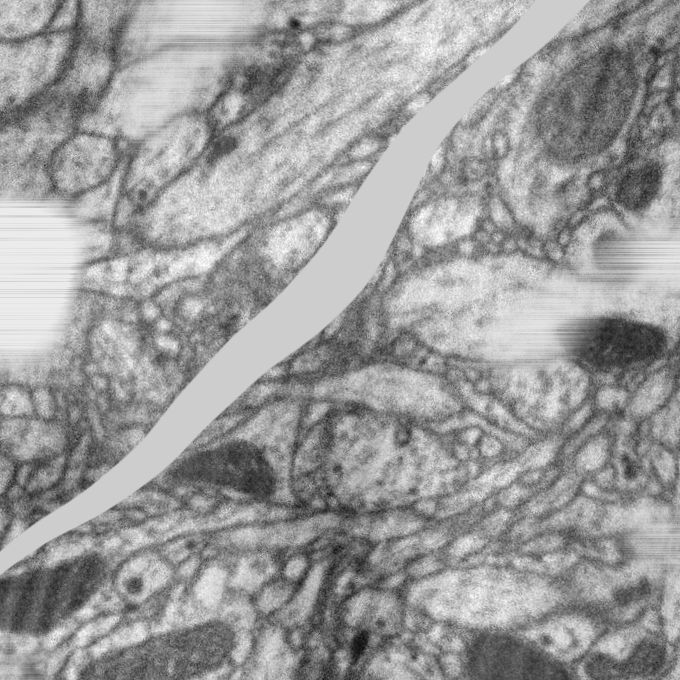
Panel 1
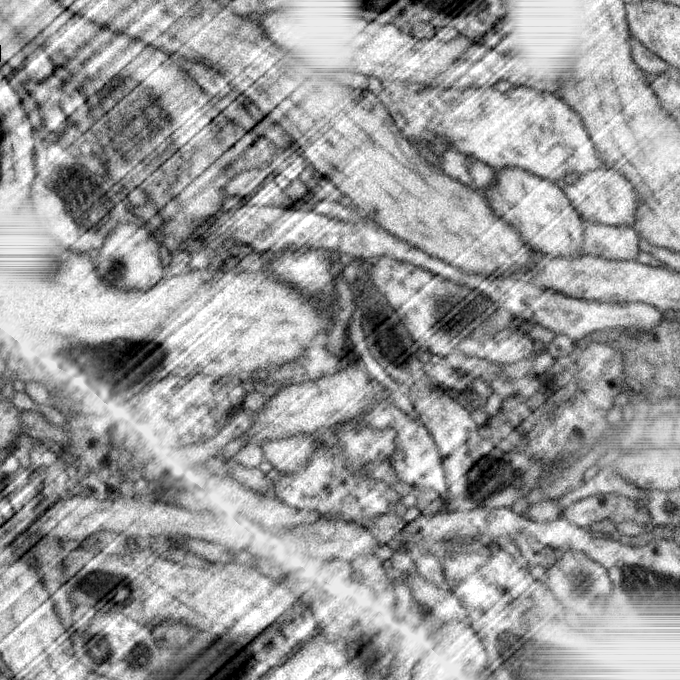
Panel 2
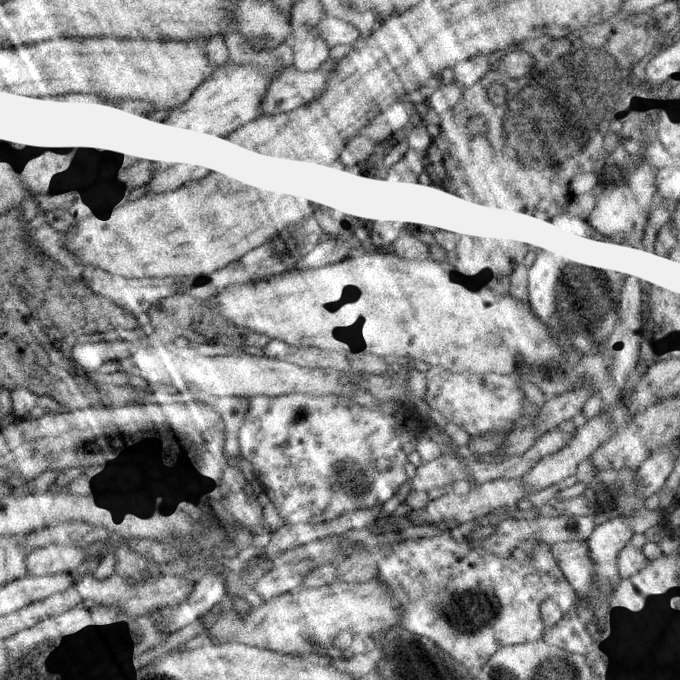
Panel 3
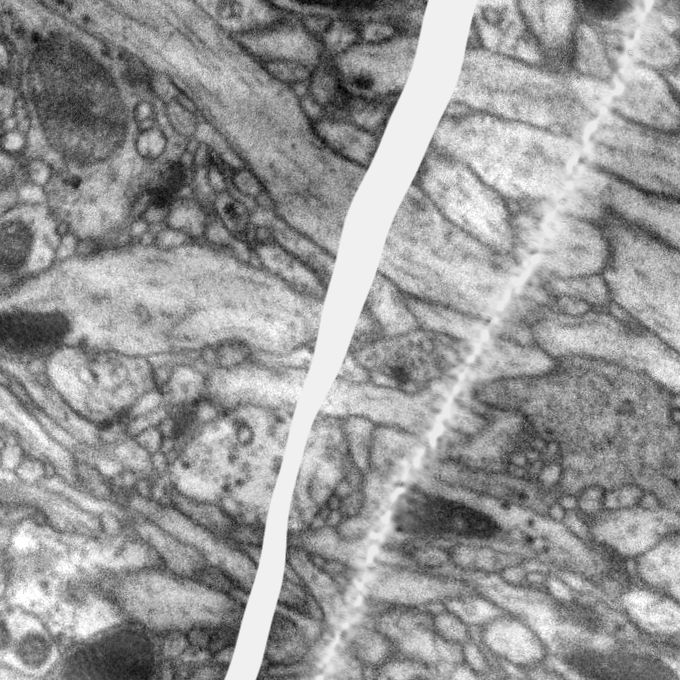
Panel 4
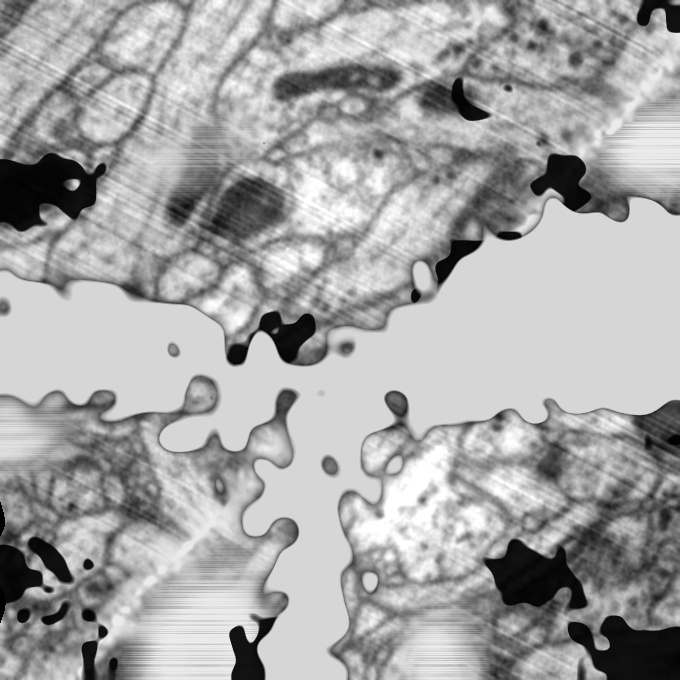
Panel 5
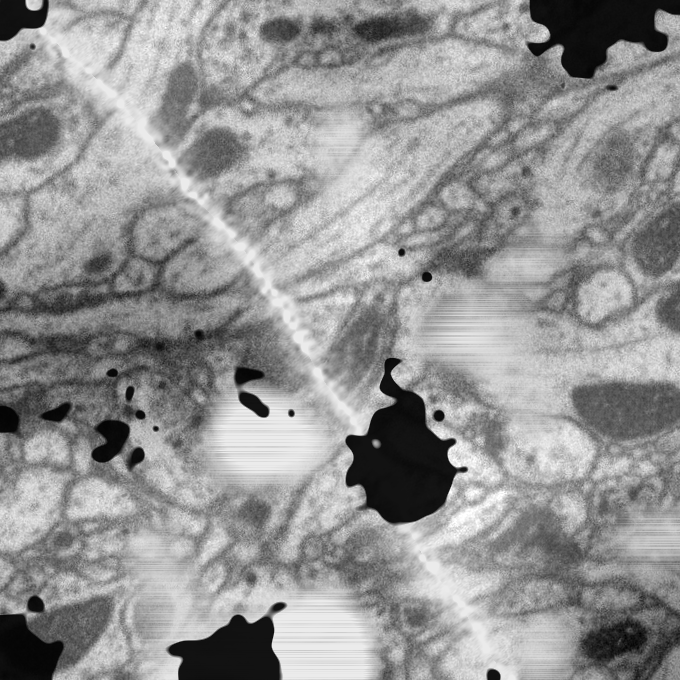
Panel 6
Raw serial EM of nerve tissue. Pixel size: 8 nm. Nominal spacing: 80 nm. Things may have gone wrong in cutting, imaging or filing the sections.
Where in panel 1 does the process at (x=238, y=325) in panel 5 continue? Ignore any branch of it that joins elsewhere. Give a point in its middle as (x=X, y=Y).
(x=159, y=158)

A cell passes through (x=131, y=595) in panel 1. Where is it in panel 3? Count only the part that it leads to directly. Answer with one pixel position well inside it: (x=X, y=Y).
(x=52, y=559)

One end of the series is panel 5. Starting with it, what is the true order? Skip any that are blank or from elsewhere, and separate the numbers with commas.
5, 6, 2, 1, 4, 3

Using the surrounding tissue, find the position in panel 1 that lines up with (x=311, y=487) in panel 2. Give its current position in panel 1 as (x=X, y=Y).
(x=425, y=477)

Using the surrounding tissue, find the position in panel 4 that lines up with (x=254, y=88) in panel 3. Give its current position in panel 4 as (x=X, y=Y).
(x=370, y=135)

